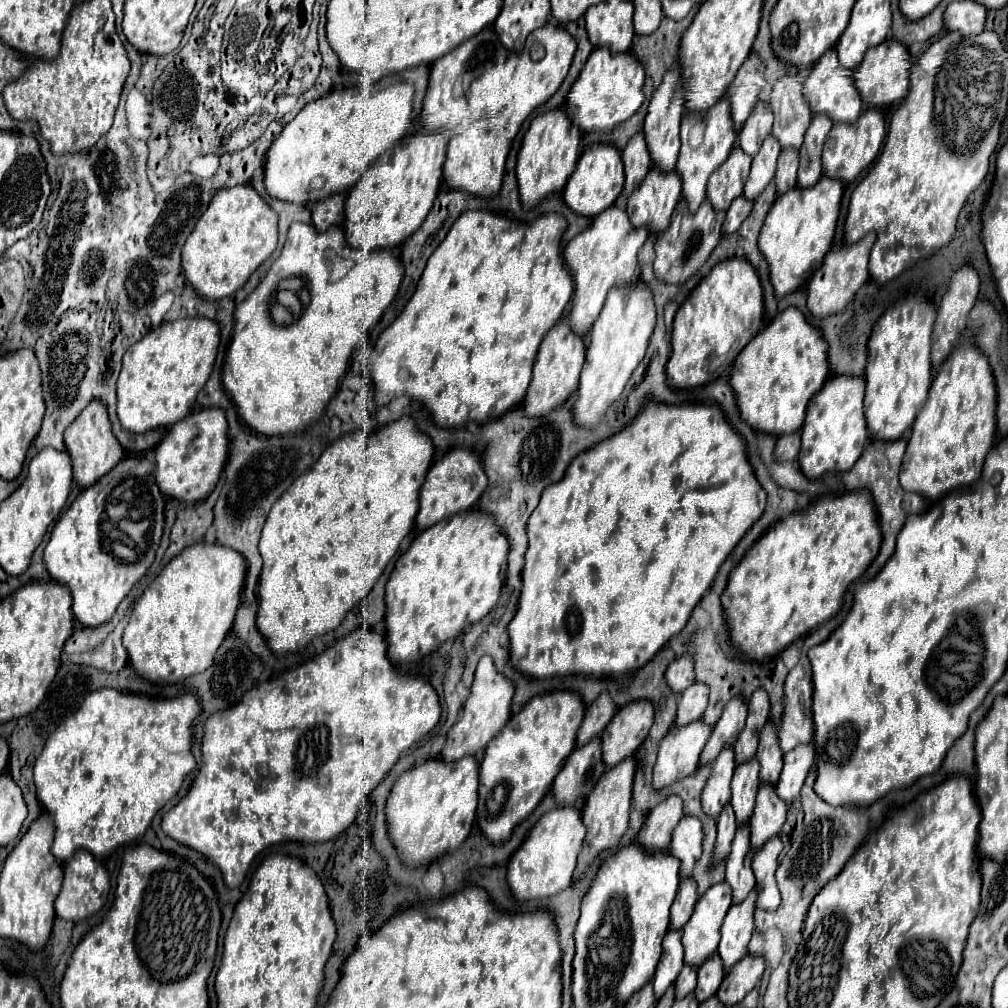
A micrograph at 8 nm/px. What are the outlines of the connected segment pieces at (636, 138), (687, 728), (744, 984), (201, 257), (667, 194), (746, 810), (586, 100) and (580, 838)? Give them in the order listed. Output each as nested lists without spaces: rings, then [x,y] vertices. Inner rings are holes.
[[[637,133],[629,139],[627,147],[623,149],[623,163],[625,163],[625,189],[623,195],[629,195],[639,183],[641,177],[651,169],[651,155],[647,149],[647,141],[643,133]]]
[[[693,721],[683,727],[673,725],[659,745],[653,769],[653,787],[663,789],[693,775],[711,731],[713,729],[703,721]]]
[[[745,955],[725,975],[725,979],[717,991],[719,1001],[725,1005],[735,1005],[735,1003],[743,1001],[743,997],[759,983],[763,971],[765,971],[765,963],[759,955]]]
[[[249,185],[219,191],[183,245],[181,265],[187,283],[207,299],[221,299],[245,285],[249,275],[275,251],[277,213]]]
[[[653,167],[643,183],[629,195],[627,213],[633,225],[645,225],[653,233],[667,229],[671,213],[681,199],[681,177]]]
[[[755,757],[737,765],[731,781],[731,805],[735,809],[739,825],[747,821],[753,813],[759,783],[759,763]]]
[[[597,47],[589,55],[583,65],[577,81],[573,83],[567,95],[567,113],[581,125],[581,131],[607,131],[615,125],[627,121],[643,103],[643,83],[645,83],[645,67],[627,53],[611,53],[609,47]]]
[[[557,807],[545,813],[535,823],[529,837],[523,841],[523,845],[513,853],[509,861],[507,881],[509,881],[509,889],[515,895],[515,899],[519,901],[545,899],[571,887],[573,873],[577,867],[577,857],[581,853],[585,835],[587,835],[587,827],[583,823],[579,809]]]

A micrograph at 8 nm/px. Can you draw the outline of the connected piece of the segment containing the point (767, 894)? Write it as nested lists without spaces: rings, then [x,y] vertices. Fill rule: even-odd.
[[[771,837],[753,857],[753,873],[755,873],[755,889],[759,893],[757,907],[765,911],[775,911],[779,907],[779,893],[775,883],[775,871],[779,865],[779,853],[783,851],[783,843],[779,837]]]

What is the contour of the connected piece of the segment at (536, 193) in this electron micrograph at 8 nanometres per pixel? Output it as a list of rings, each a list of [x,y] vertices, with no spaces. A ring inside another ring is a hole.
[[[563,107],[547,111],[531,121],[531,127],[523,137],[523,145],[517,157],[517,181],[525,207],[533,207],[545,195],[561,191],[565,187],[579,159],[579,141],[581,133],[565,115]]]

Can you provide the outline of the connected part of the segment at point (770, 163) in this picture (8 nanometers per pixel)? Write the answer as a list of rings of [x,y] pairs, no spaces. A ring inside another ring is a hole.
[[[767,135],[763,141],[763,147],[753,157],[751,173],[745,183],[745,193],[743,193],[745,197],[755,199],[765,189],[765,185],[769,185],[769,181],[775,175],[775,163],[777,163],[779,151],[781,151],[781,145],[773,139],[773,135]]]

